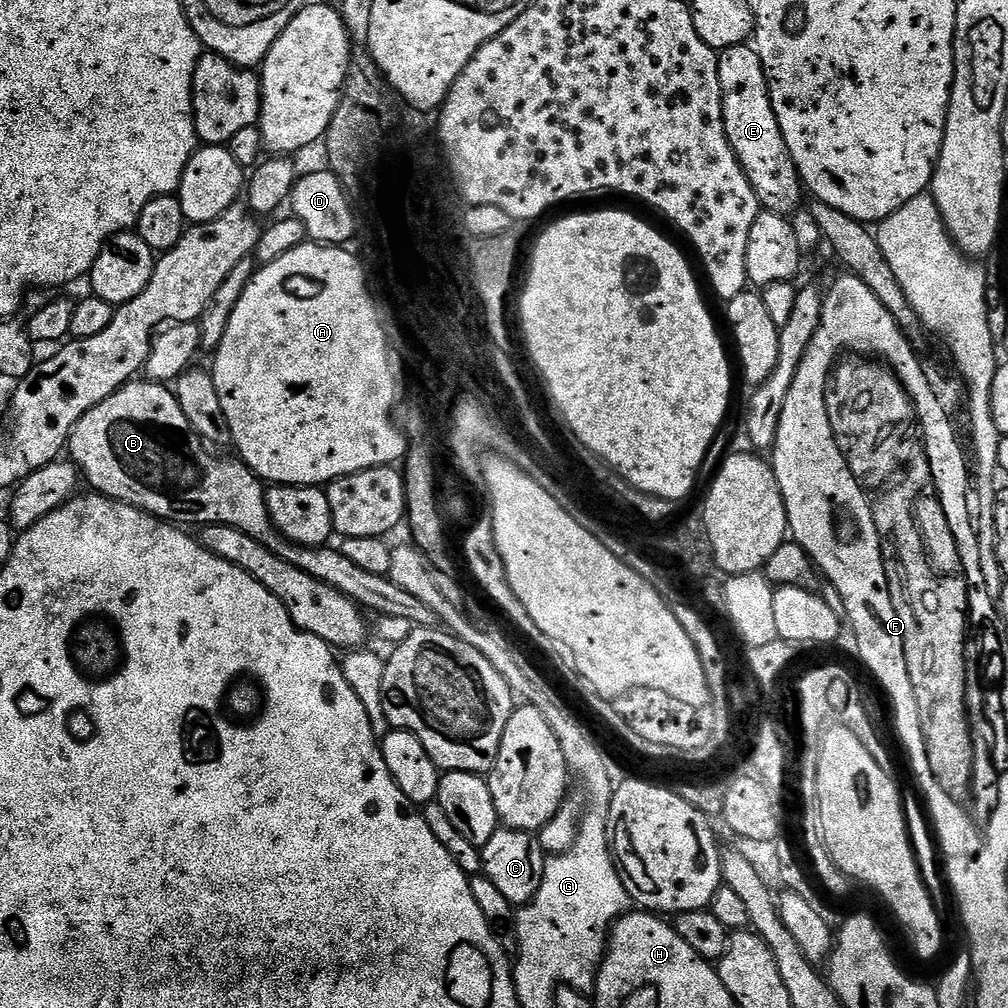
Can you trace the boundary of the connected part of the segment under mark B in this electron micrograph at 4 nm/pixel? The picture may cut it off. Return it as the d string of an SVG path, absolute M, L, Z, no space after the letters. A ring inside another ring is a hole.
M136 378L124 384L110 398L106 398L94 410L82 414L82 418L74 426L72 436L68 439L66 449L71 463L88 479L89 489L95 490L101 496L108 496L111 500L121 500L151 516L159 516L161 520L175 522L180 526L203 526L205 524L225 524L234 526L250 538L254 538L264 548L282 558L290 566L305 572L320 580L326 586L338 590L346 598L350 598L357 606L369 608L376 612L377 617L389 616L392 619L403 620L417 628L435 628L440 624L438 614L426 606L426 602L418 602L414 594L402 590L393 580L382 574L370 574L370 570L362 570L362 566L354 566L350 558L346 558L339 547L321 546L318 548L304 548L294 544L280 535L268 513L268 497L265 485L259 476L239 458L233 460L219 460L211 456L209 445L200 439L200 435L193 430L186 414L182 414L182 406L178 402L175 391L167 383L153 382L147 378Z

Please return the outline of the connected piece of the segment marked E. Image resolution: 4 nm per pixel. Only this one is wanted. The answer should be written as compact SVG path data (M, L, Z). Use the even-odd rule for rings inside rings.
M751 43L723 49L718 56L718 82L722 98L722 118L726 138L765 212L792 214L801 207L802 181L790 158L786 138L778 126L772 99L768 93L768 79Z

